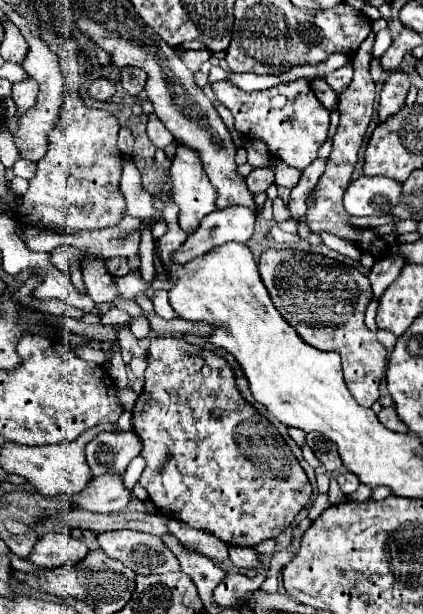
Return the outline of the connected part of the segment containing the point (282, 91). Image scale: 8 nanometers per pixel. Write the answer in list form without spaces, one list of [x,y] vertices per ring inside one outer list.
[[[228,79],[212,83],[212,91],[220,103],[224,103],[234,115],[234,129],[246,139],[260,139],[268,145],[272,157],[282,159],[290,167],[304,171],[318,155],[320,145],[328,139],[330,111],[318,101],[308,81],[282,83],[266,91],[246,93]]]

